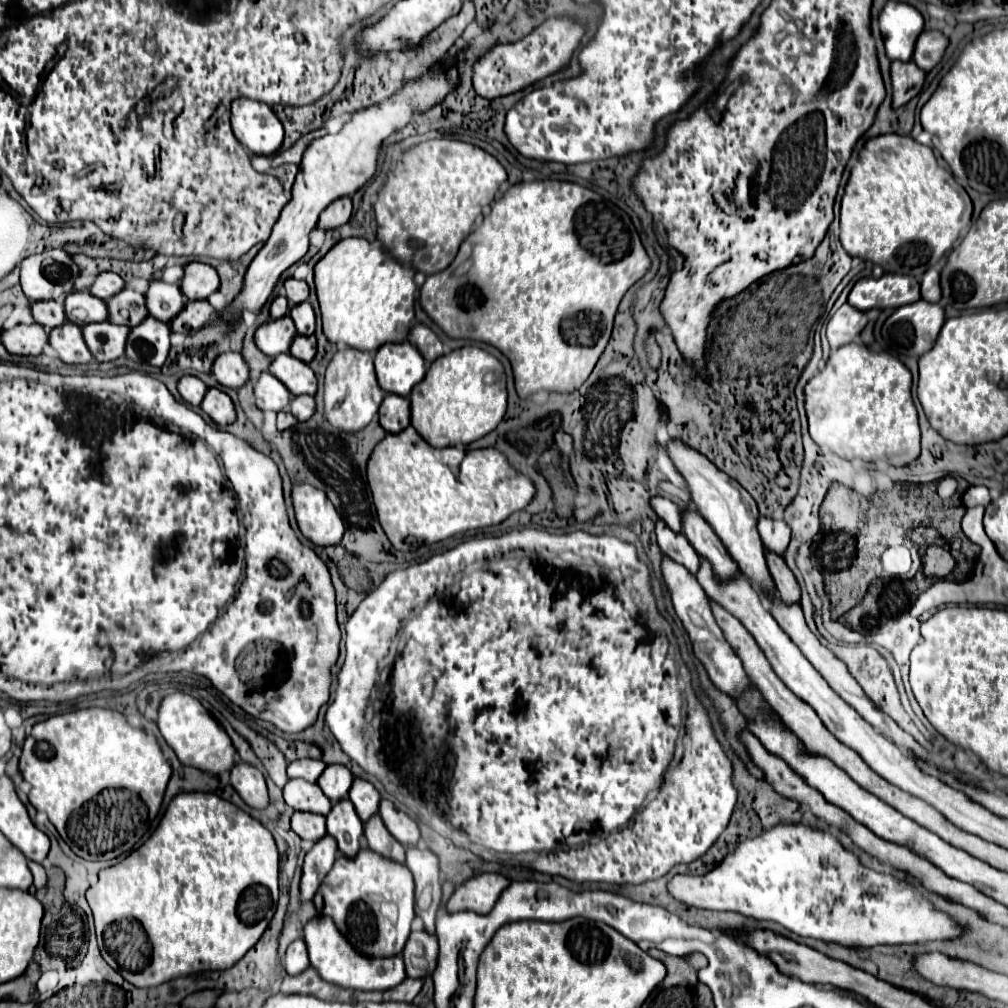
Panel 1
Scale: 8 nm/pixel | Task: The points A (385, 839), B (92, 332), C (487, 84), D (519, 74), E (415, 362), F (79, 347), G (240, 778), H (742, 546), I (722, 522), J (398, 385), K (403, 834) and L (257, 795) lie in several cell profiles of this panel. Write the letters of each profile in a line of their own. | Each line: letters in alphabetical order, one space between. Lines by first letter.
A
B
C D
E J
F
G L
H I
K

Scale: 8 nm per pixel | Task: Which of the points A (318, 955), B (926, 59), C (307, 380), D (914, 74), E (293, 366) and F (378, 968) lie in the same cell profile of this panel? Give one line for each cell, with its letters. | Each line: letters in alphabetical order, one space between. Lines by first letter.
A F
B
C E
D

